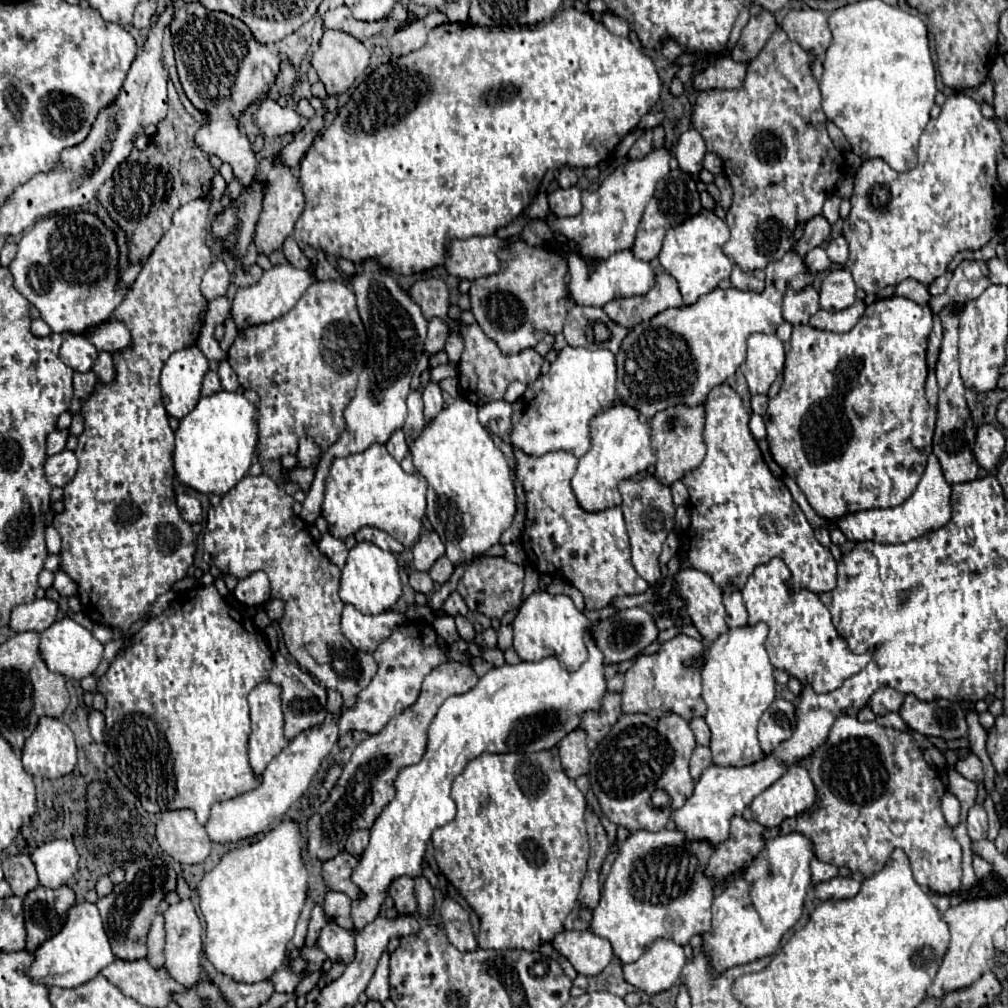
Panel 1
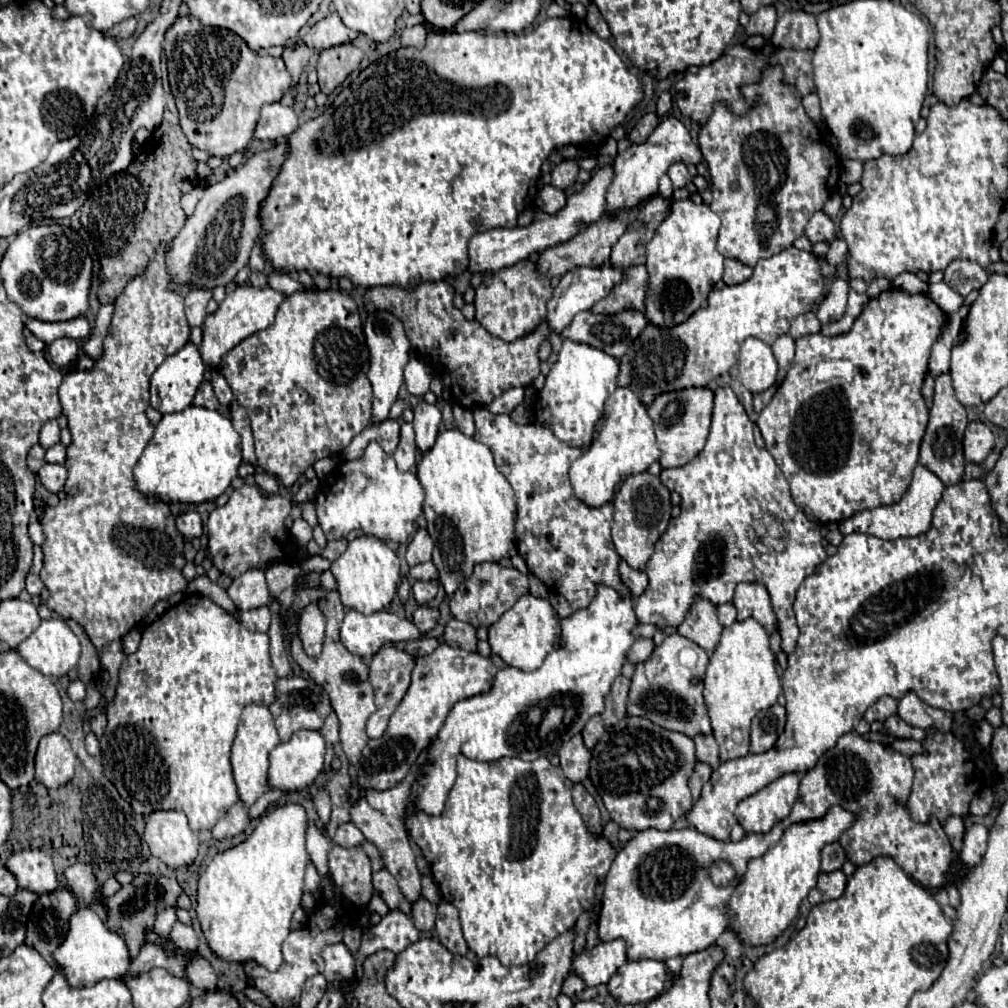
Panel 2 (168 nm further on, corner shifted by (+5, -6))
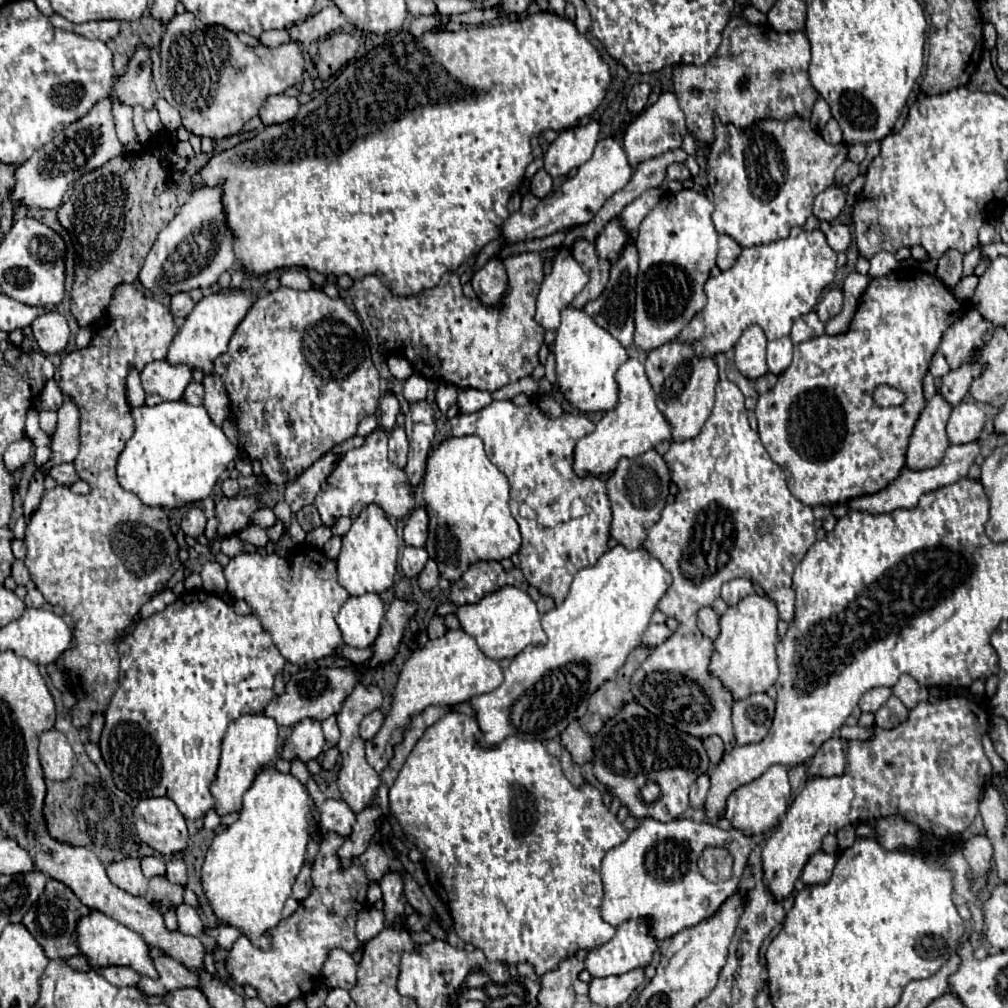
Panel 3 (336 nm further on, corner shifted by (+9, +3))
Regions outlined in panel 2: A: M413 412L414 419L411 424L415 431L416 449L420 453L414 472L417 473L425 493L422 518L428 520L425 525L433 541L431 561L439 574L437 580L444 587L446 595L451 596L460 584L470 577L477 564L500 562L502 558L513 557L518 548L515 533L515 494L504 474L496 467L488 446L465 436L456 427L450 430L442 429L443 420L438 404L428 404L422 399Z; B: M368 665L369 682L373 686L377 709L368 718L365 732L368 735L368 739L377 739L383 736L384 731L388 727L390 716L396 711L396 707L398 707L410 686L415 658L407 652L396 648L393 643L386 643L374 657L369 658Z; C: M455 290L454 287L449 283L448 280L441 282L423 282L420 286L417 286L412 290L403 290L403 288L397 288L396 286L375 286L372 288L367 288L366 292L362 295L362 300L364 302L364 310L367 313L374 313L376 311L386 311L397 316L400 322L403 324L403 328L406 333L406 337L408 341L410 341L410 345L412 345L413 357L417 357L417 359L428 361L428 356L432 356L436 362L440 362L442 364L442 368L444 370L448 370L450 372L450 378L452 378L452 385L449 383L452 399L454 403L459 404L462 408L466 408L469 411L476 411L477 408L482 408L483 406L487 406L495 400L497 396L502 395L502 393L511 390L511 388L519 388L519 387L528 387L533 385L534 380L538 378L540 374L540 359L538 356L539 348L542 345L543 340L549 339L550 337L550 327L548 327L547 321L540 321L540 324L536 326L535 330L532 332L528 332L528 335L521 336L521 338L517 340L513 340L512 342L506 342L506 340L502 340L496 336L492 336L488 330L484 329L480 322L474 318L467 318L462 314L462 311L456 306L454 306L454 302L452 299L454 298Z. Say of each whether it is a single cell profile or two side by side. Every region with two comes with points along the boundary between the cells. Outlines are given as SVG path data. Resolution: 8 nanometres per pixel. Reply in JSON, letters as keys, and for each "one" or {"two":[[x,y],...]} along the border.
{"A":{"two":[[442,429],[435,437],[432,445],[420,454]]},"B":"one","C":"one"}

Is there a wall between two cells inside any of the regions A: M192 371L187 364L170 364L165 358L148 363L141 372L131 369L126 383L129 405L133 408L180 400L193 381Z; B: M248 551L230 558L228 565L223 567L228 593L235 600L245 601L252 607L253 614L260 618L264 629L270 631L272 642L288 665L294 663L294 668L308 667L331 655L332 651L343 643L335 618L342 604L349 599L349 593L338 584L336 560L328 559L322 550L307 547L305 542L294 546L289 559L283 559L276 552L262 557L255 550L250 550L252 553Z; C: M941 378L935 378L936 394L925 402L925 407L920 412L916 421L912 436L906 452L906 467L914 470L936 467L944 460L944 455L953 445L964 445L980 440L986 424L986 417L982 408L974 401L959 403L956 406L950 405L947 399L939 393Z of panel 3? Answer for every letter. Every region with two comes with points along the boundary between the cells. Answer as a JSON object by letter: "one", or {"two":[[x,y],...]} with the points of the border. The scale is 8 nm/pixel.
{"A":{"two":[[139,372],[142,388],[145,403]]},"B":"one","C":{"two":[[953,406],[945,427],[945,433],[951,443]]}}

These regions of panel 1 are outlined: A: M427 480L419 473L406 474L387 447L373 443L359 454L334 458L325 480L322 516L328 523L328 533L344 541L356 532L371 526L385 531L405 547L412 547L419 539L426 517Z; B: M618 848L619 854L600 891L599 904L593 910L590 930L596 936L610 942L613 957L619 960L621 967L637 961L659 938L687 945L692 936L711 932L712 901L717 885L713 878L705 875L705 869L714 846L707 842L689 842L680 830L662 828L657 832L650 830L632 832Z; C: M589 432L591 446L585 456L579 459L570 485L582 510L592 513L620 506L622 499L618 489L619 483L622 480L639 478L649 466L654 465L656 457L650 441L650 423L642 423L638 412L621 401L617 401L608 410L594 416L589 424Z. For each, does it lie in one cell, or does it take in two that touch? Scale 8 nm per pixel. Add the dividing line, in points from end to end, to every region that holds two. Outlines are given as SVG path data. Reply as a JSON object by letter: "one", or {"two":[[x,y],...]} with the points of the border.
{"A":"one","B":"one","C":"one"}

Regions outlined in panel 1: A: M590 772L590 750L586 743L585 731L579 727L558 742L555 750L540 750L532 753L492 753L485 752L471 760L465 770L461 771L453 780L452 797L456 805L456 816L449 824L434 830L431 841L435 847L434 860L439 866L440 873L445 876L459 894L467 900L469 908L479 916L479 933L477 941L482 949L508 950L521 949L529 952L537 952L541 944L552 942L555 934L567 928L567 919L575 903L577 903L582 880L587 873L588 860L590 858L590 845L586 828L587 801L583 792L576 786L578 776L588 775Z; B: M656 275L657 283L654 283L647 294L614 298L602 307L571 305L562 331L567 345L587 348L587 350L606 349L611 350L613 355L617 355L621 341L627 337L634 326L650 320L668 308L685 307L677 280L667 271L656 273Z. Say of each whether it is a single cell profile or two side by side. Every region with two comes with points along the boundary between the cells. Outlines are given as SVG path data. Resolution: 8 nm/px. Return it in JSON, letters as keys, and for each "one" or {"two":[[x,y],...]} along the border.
{"A":{"two":[[556,751],[562,769],[574,780]]},"B":{"two":[[602,307],[614,321],[623,325],[629,331]]}}

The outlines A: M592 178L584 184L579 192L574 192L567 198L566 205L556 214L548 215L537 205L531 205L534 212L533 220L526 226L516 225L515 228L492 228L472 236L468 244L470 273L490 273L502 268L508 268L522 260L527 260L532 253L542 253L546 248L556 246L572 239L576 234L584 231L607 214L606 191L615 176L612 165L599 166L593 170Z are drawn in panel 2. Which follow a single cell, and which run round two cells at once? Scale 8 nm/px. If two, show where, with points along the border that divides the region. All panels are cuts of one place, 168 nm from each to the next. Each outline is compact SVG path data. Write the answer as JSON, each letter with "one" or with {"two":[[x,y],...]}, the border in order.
{"A":"one"}

